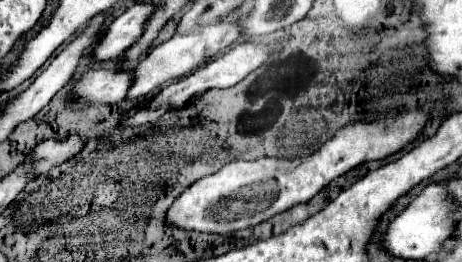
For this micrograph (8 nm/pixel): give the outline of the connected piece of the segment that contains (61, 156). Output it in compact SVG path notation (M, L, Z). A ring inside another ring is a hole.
M72 133L64 141L48 139L48 141L38 143L36 149L32 151L32 155L26 161L34 165L36 173L46 173L52 167L56 167L56 165L68 161L70 157L74 157L82 147L84 147L84 139L80 139L76 133Z

